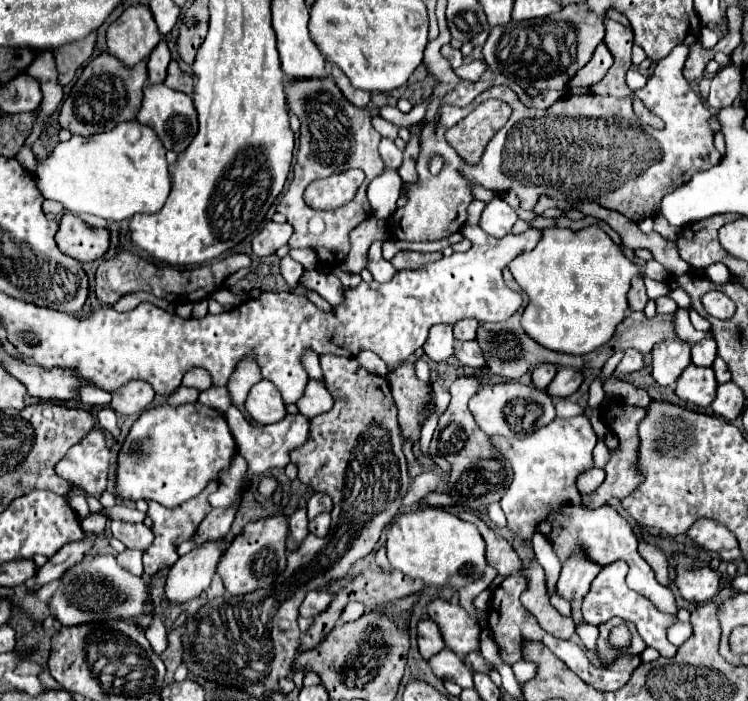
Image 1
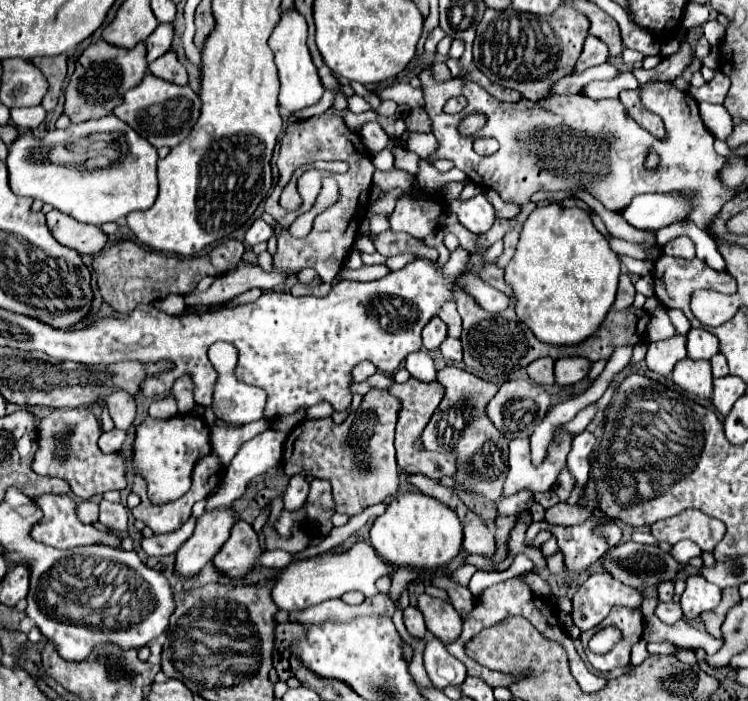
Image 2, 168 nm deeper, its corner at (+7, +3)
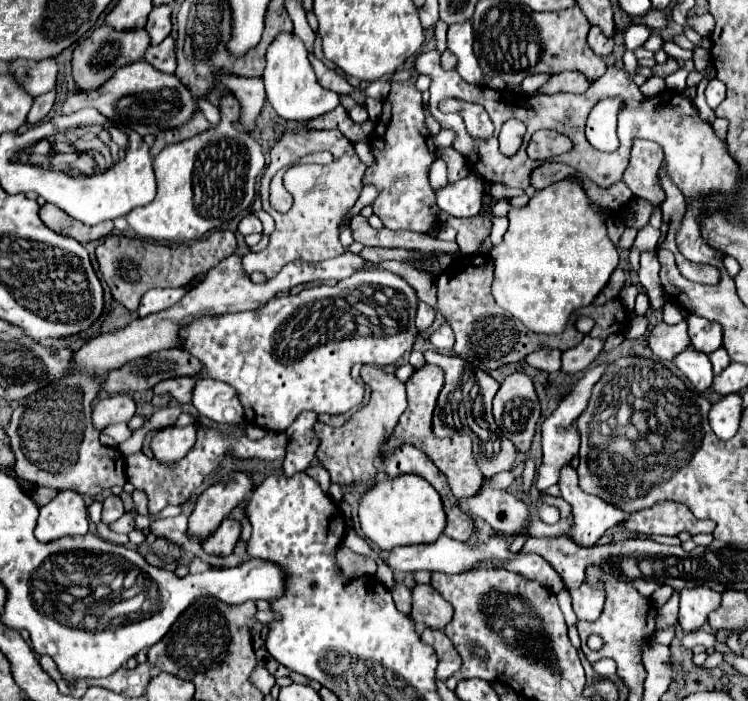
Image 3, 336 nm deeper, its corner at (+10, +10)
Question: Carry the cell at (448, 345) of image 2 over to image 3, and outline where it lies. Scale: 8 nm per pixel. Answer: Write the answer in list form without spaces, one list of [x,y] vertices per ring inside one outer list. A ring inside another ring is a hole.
[[[442,326],[440,330],[436,330],[430,336],[430,342],[440,350],[440,352],[450,352],[452,344],[454,344],[454,336],[452,336],[452,328],[450,326]]]

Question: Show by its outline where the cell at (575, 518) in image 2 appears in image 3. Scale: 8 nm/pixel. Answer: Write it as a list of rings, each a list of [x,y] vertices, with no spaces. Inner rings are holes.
[[[482,488],[476,496],[466,500],[466,512],[490,522],[492,534],[516,536],[526,530],[530,520],[530,506],[514,498],[506,490]]]

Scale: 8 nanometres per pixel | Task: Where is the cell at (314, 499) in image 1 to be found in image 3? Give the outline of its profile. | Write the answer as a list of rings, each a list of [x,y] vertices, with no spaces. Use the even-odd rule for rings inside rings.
[[[312,464],[310,468],[306,468],[306,474],[310,478],[314,478],[324,492],[328,492],[328,488],[330,488],[330,474],[320,464]]]

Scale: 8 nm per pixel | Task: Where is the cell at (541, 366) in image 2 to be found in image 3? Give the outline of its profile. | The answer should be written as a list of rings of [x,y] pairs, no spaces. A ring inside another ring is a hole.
[[[542,348],[542,350],[536,350],[532,352],[526,362],[532,366],[532,368],[538,368],[538,370],[544,370],[544,372],[558,372],[560,370],[560,350],[550,350],[550,348]]]

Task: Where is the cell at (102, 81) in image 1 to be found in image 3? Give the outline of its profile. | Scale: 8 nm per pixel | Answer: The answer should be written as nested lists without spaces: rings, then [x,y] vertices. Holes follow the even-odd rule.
[[[110,26],[96,28],[94,34],[84,38],[72,52],[72,78],[78,86],[78,90],[88,92],[88,90],[100,88],[100,84],[110,80],[116,70],[120,70],[122,66],[128,66],[136,60],[142,60],[148,46],[150,46],[150,38],[148,38],[146,30],[116,32]]]

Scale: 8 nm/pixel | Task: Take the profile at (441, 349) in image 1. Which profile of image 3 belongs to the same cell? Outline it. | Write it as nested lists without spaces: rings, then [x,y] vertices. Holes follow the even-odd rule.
[[[420,302],[418,304],[418,314],[416,314],[416,326],[418,326],[418,330],[420,332],[428,330],[432,326],[432,322],[434,322],[434,310],[428,304]]]

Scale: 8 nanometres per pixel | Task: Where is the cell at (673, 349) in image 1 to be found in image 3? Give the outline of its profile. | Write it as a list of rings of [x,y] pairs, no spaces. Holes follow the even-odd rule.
[[[680,322],[680,324],[656,324],[652,330],[650,330],[650,336],[648,336],[648,346],[650,350],[654,352],[656,358],[660,360],[672,360],[678,352],[682,352],[684,348],[690,346],[690,338],[688,338],[688,332],[686,332],[686,322]]]

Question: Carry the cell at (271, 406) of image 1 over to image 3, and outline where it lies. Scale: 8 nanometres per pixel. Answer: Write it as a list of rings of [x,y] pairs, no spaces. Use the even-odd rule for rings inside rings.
[[[198,380],[194,386],[192,404],[202,416],[218,424],[240,424],[244,420],[244,406],[240,404],[236,390],[220,380]]]

